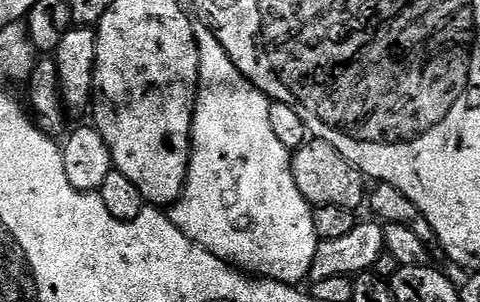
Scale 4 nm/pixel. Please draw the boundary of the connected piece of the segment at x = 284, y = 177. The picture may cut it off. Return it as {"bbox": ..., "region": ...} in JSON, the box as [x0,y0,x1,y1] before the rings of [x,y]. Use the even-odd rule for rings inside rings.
{"bbox":[170,18,321,286],"region":[[[191,18],[199,49],[199,93],[195,95],[195,118],[191,122],[191,163],[183,182],[183,195],[170,207],[170,220],[189,240],[213,252],[236,270],[295,286],[310,275],[313,256],[321,241],[315,230],[313,207],[301,196],[297,180],[293,180],[292,151],[277,140],[269,125],[271,99],[239,71],[229,52],[221,48],[215,31],[199,18]]]}

